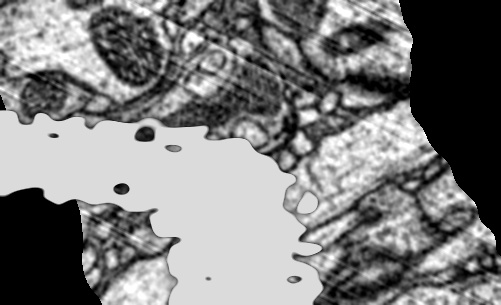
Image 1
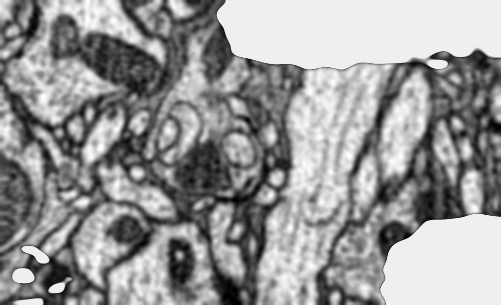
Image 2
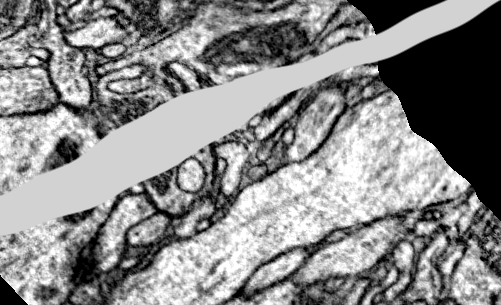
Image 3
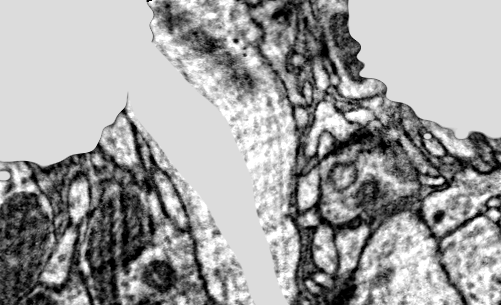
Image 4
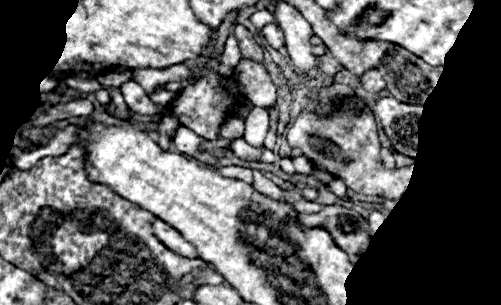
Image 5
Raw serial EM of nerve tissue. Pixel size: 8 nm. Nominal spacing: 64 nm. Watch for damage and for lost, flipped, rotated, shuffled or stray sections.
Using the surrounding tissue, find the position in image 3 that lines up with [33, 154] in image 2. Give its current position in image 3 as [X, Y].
[30, 4]

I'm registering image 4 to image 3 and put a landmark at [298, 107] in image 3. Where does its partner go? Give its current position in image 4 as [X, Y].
[300, 39]

